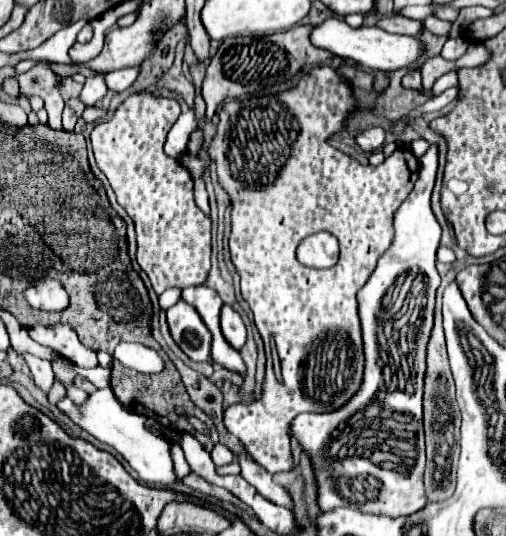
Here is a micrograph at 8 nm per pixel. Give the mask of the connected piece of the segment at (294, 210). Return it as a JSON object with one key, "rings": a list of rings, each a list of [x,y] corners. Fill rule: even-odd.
{"rings":[[[326,65],[312,67],[300,81],[286,91],[276,95],[248,97],[226,101],[220,111],[220,123],[216,135],[208,145],[208,155],[216,163],[218,183],[230,195],[232,201],[232,235],[230,253],[232,263],[240,275],[242,297],[254,313],[256,327],[260,331],[265,353],[266,370],[262,397],[254,403],[234,403],[224,411],[226,429],[242,441],[252,459],[262,465],[268,473],[280,473],[292,469],[290,455],[290,416],[300,413],[322,413],[336,411],[350,401],[350,395],[362,385],[364,351],[362,351],[362,329],[358,319],[356,293],[370,279],[378,259],[386,253],[394,241],[394,211],[410,195],[418,179],[418,159],[410,151],[396,151],[386,157],[378,167],[362,165],[354,157],[328,145],[330,135],[342,129],[342,123],[358,109],[352,83],[338,71]],[[328,231],[340,241],[340,261],[332,269],[310,269],[298,263],[296,247],[306,233]],[[346,333],[350,337],[354,357],[338,351],[338,367],[314,367],[306,355],[324,335]],[[274,335],[276,349],[281,362],[282,382],[274,374],[271,358],[271,338]]]}

